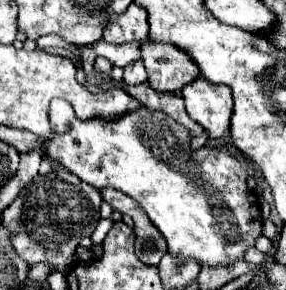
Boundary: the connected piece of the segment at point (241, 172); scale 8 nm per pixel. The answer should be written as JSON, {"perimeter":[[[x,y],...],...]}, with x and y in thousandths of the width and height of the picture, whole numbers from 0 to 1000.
{"perimeter":[[[224,341],[182,348],[175,424],[196,466],[161,486],[161,521],[182,548],[210,555],[245,597],[336,652],[392,645],[455,672],[573,810],[587,872],[608,879],[608,893],[622,893],[629,907],[643,907],[650,893],[678,893],[699,921],[755,928],[853,900],[853,872],[888,852],[888,831],[916,810],[916,741],[902,679],[860,638],[867,597],[825,541],[790,528],[790,514],[755,507],[699,507],[692,521],[671,521],[650,438],[622,431],[566,383],[497,369],[497,383],[434,397],[406,424],[364,424],[350,410],[280,417],[259,397],[245,355],[231,355]]]}

